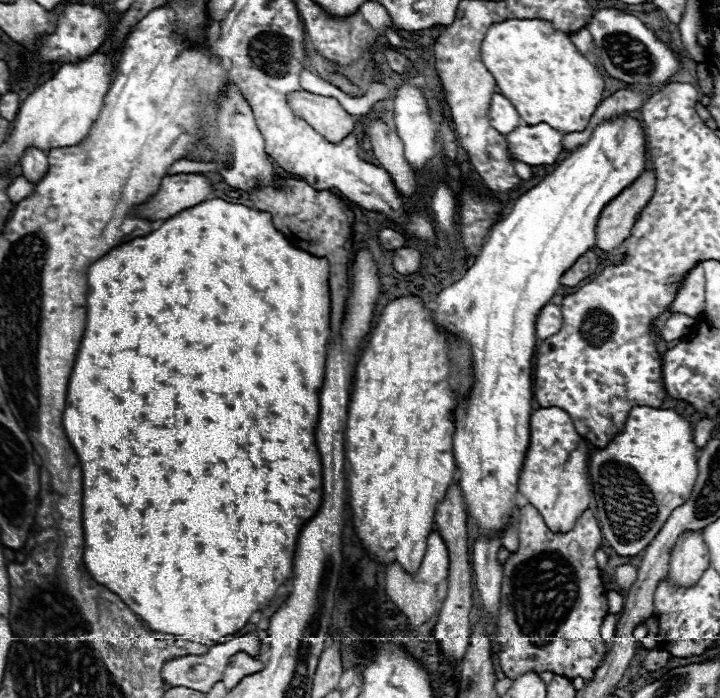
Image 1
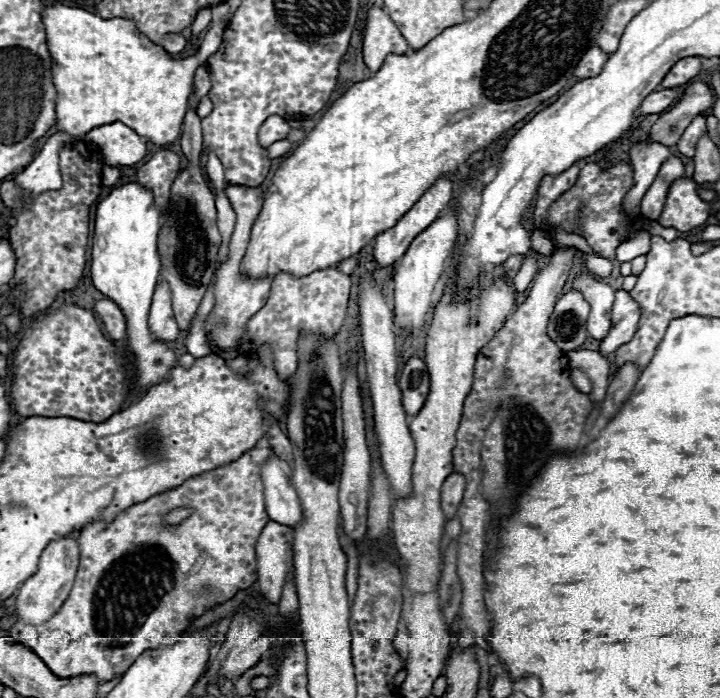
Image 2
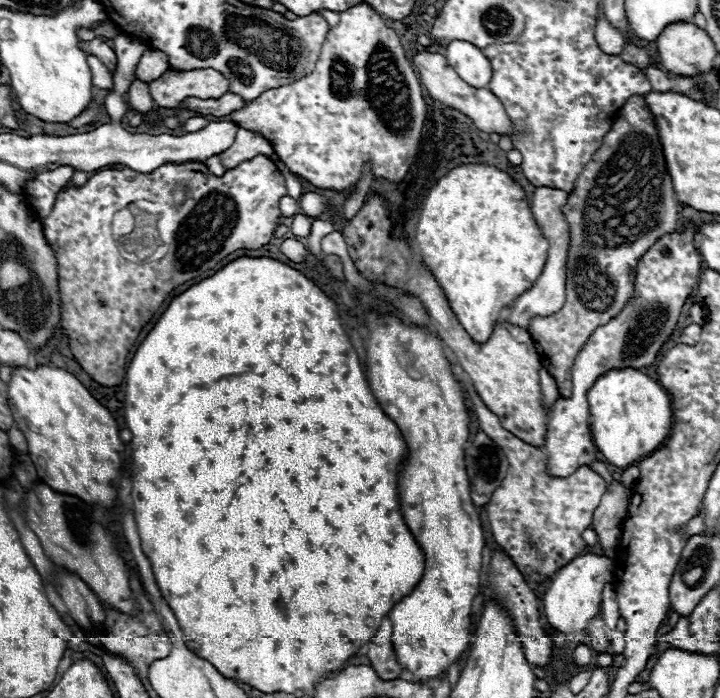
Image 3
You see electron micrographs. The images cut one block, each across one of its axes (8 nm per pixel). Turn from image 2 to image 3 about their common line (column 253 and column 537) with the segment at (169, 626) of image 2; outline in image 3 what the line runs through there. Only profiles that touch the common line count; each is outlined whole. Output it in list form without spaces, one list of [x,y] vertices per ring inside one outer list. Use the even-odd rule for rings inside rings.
[[[446,350],[446,356],[452,364],[452,372],[466,388],[474,412],[478,416],[480,428],[504,450],[508,456],[508,472],[502,480],[500,488],[492,494],[490,502],[484,506],[490,518],[492,534],[496,544],[512,558],[520,574],[526,582],[544,582],[554,576],[556,570],[560,570],[564,564],[574,560],[576,556],[582,556],[586,552],[586,542],[582,540],[582,532],[590,528],[594,510],[598,508],[606,484],[604,480],[588,466],[578,468],[574,474],[566,478],[548,476],[546,474],[546,454],[540,448],[534,448],[526,444],[524,440],[516,438],[512,432],[504,430],[498,416],[492,414],[484,402],[478,398],[470,378],[460,368],[460,364],[454,360],[452,352]]]

